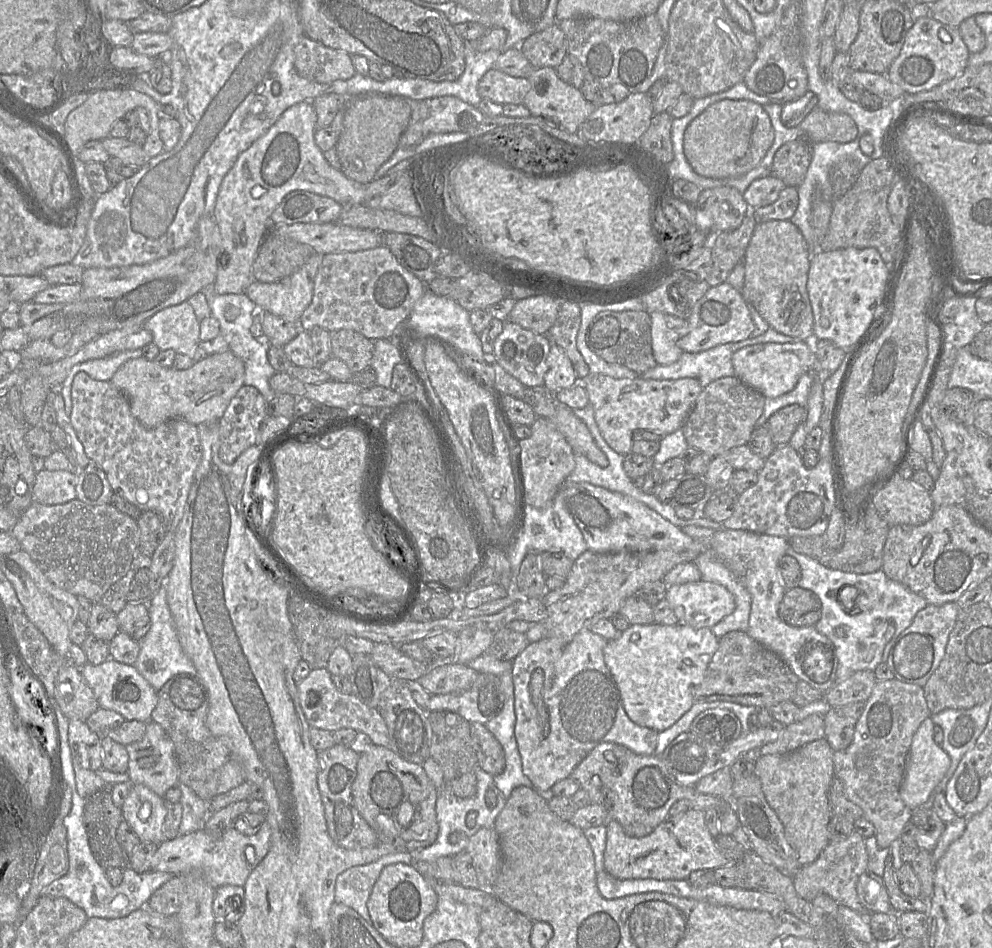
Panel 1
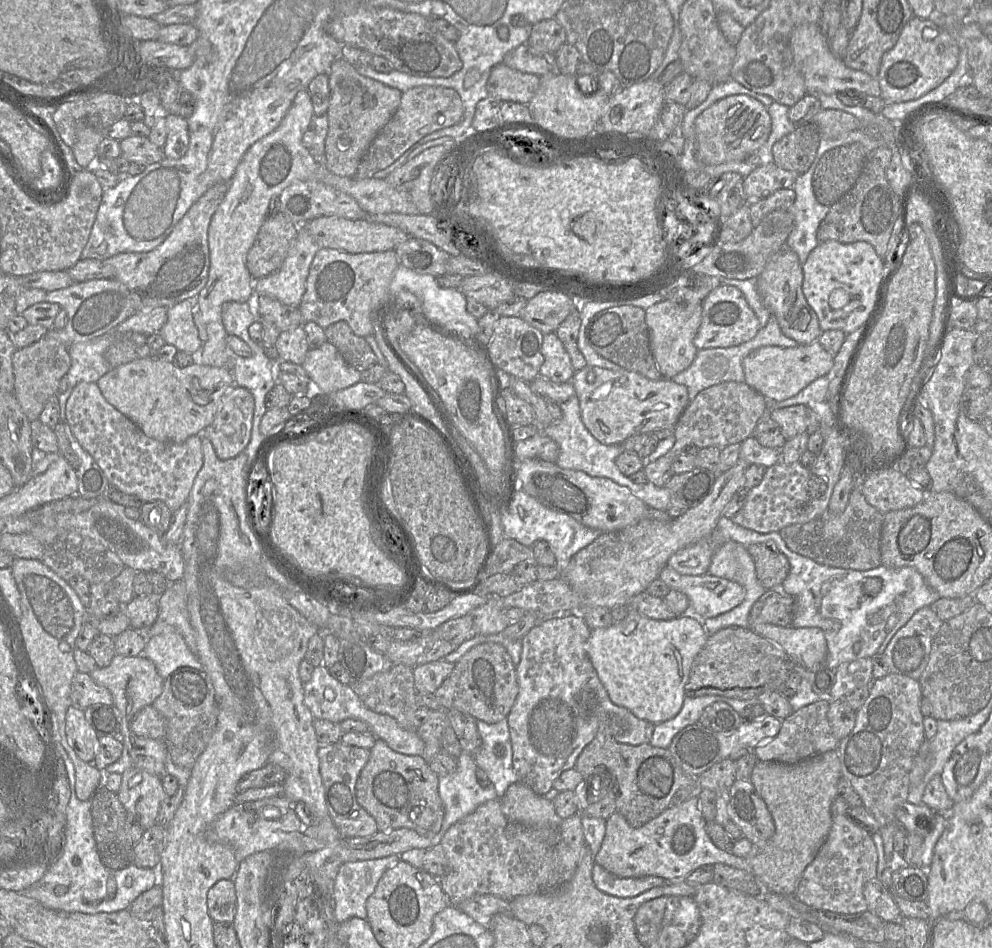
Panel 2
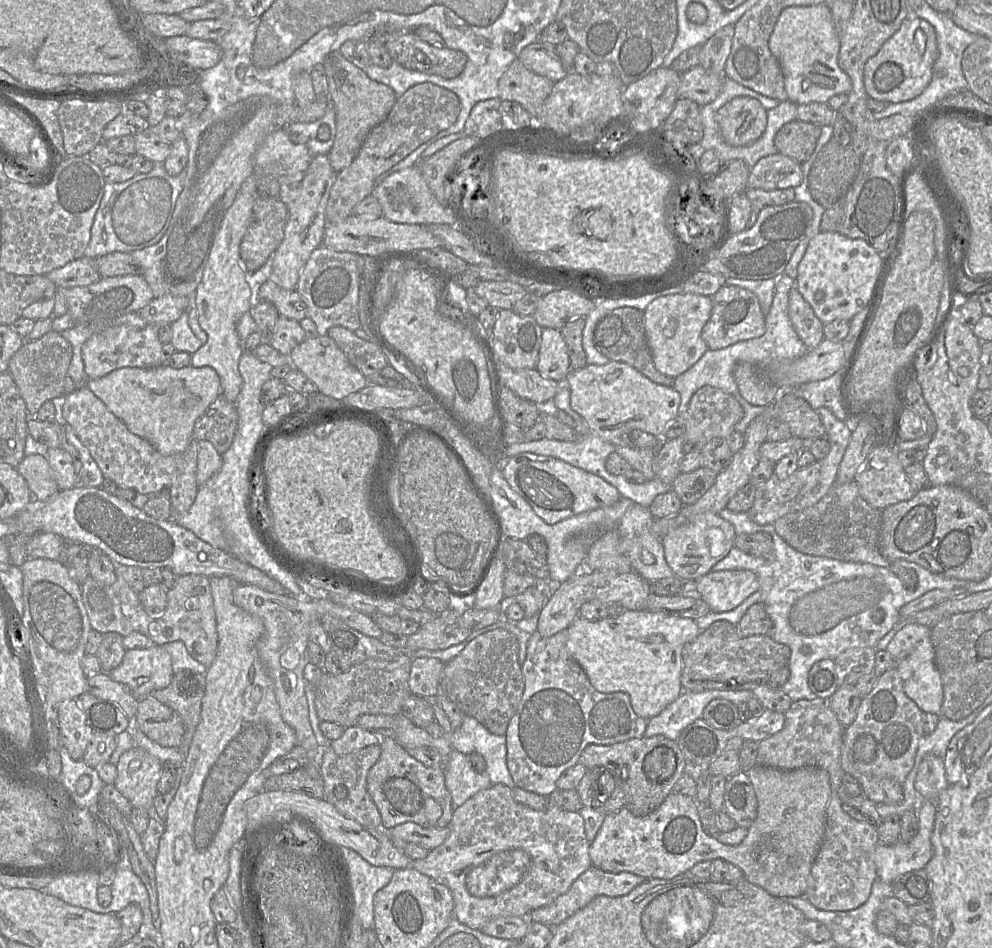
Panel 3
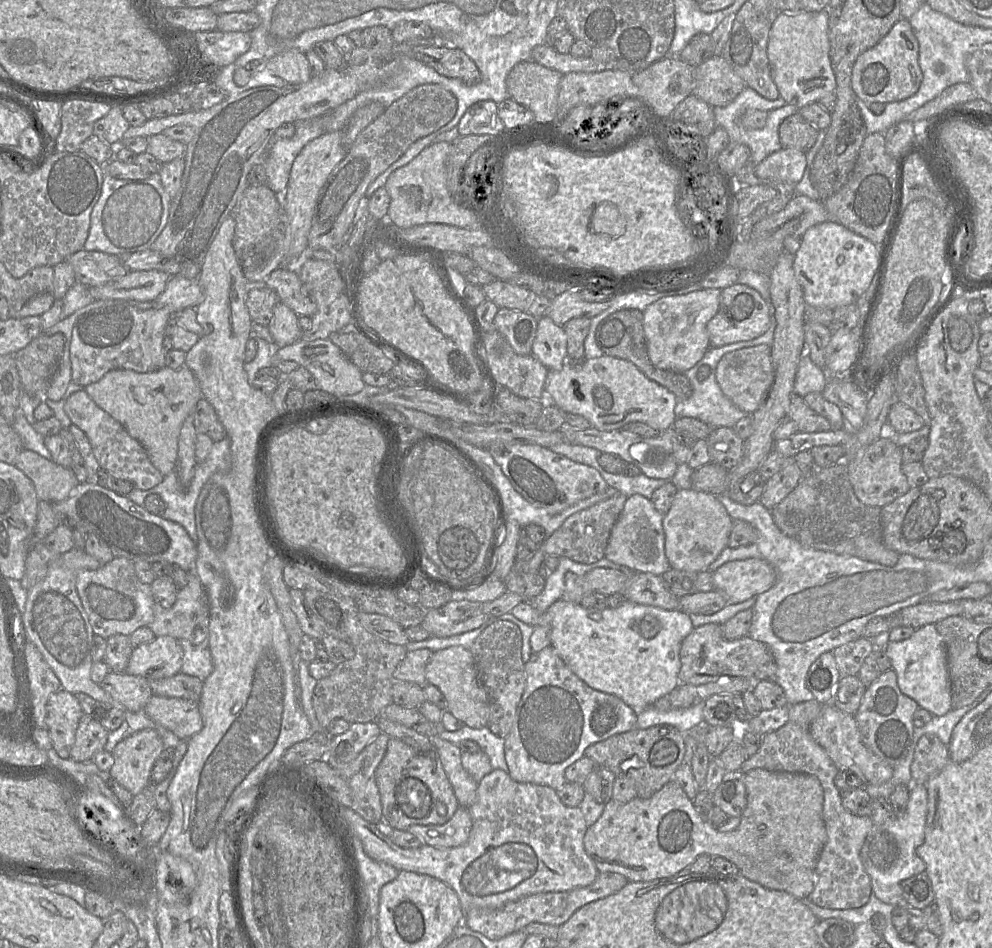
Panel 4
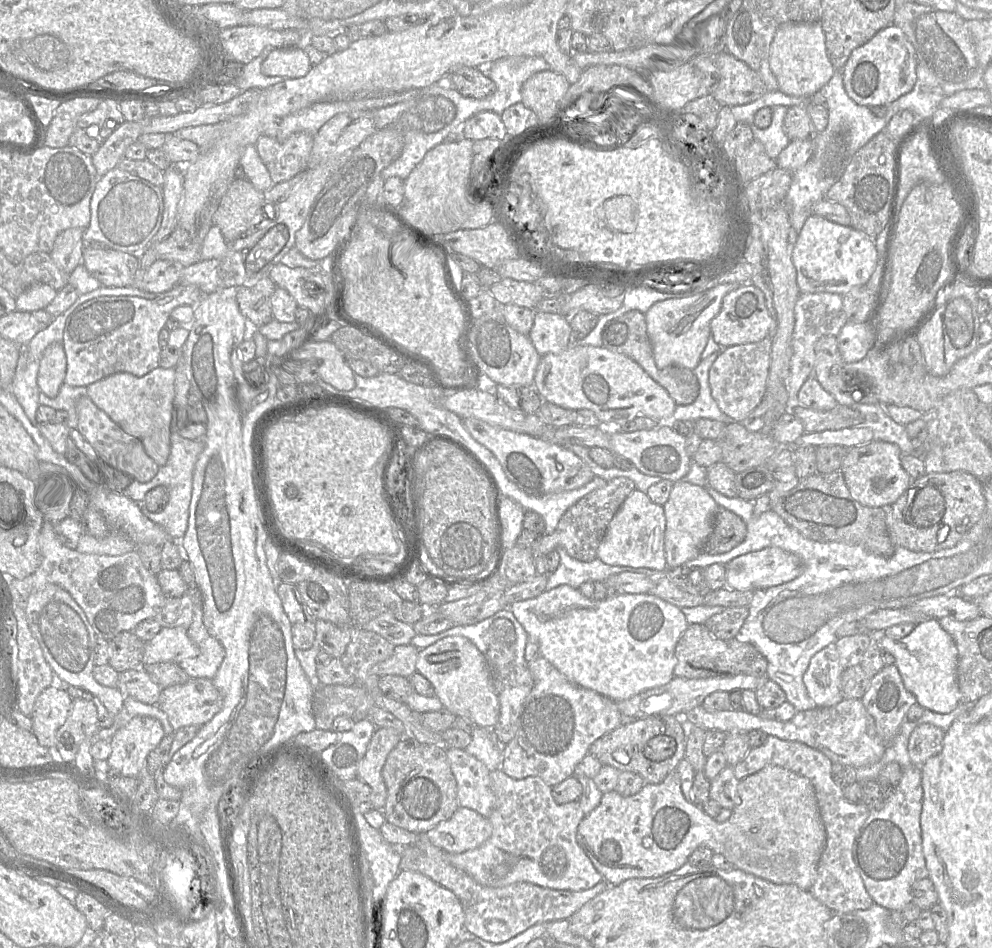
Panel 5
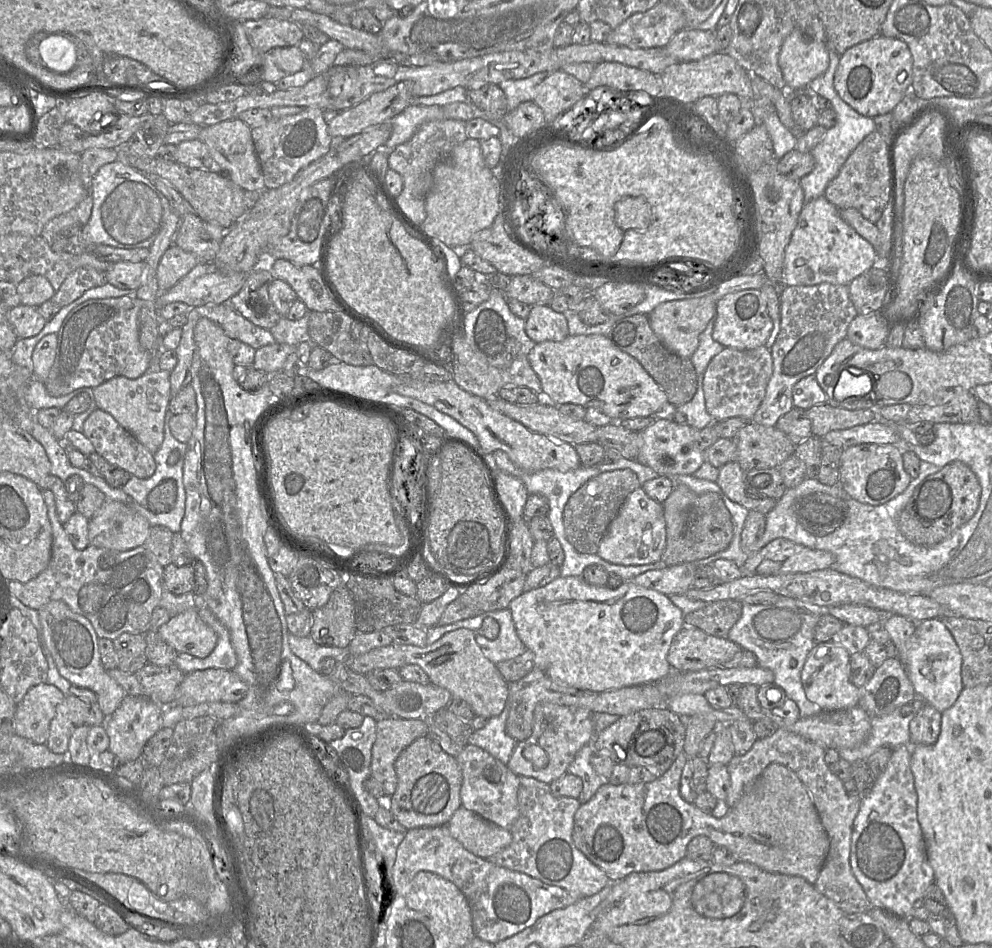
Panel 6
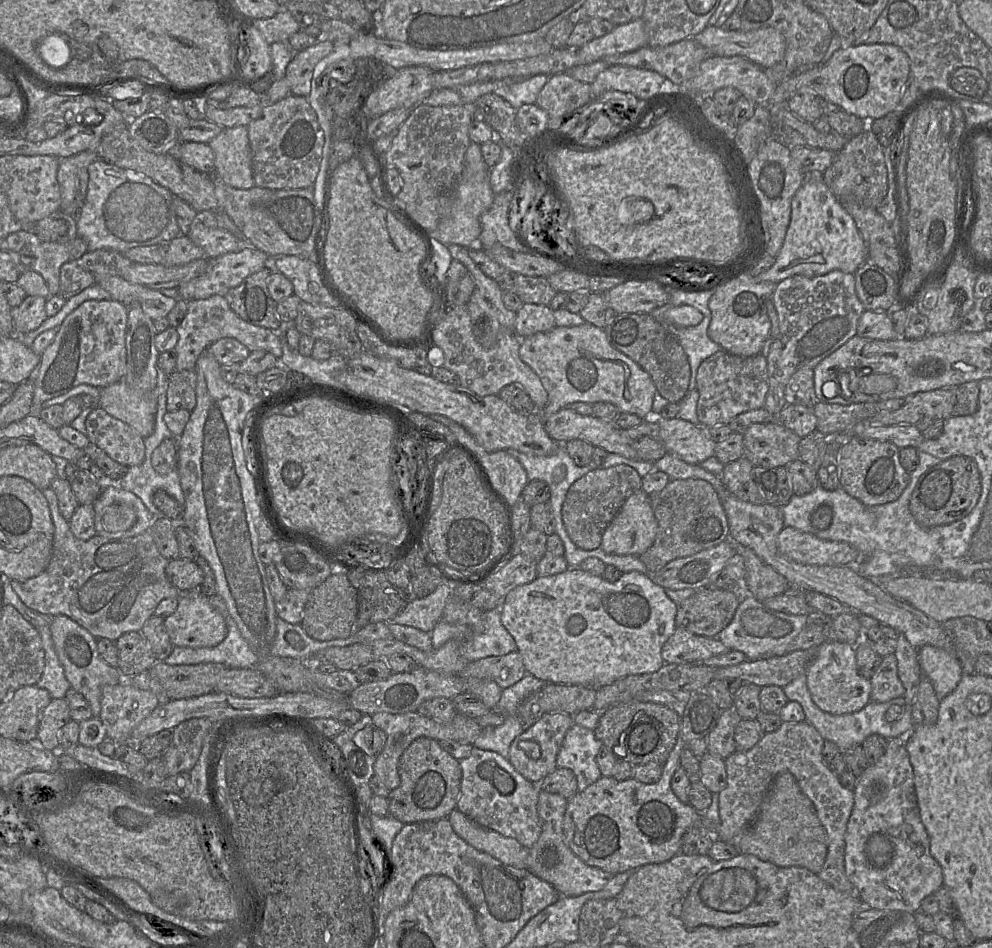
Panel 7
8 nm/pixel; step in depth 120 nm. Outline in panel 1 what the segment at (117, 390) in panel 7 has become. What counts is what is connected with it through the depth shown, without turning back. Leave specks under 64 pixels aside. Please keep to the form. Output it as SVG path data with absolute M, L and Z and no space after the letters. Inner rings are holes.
M231 350L209 356L196 362L191 368L178 370L172 367L163 367L154 360L150 361L143 356L128 360L114 373L110 382L128 399L132 415L146 428L155 428L172 419L183 419L198 426L201 423L219 420L231 399L244 385L245 367L242 360Z

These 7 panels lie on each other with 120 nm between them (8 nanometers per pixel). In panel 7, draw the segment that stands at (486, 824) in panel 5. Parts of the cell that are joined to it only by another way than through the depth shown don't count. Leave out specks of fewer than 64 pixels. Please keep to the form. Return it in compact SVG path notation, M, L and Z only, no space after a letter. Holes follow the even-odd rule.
M456 808L447 819L454 832L475 849L491 855L505 865L527 869L529 849L516 839L482 827Z

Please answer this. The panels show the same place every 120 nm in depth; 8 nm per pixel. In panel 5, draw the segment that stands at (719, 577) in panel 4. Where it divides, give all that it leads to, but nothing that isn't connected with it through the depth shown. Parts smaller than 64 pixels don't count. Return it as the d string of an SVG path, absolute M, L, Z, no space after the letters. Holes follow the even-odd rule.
M771 546L735 557L725 564L725 570L725 587L734 590L759 592L795 579L803 572L804 564L795 554Z

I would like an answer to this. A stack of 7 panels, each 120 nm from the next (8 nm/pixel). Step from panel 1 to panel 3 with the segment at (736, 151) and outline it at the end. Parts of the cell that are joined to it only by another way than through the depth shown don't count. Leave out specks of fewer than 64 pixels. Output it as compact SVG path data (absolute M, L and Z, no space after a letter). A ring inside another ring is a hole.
M739 96L718 110L716 122L721 136L728 145L751 145L766 129L767 110L757 99Z

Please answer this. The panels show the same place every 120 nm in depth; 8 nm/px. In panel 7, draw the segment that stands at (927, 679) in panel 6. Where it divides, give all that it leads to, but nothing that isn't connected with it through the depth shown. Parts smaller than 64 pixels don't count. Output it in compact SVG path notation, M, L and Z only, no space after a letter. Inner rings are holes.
M924 645L917 651L922 675L931 682L939 700L958 685L963 672L956 655L942 648Z

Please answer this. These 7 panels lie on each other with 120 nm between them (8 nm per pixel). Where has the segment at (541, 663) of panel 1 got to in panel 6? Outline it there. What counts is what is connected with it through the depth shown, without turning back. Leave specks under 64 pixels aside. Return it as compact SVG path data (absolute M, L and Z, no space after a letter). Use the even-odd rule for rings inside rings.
M541 702L537 704L534 710L531 735L527 739L517 742L507 766L518 776L530 777L550 784L568 772L568 767L574 760L577 752L583 746L592 744L595 736L593 712L590 710ZM531 745L538 745L546 752L549 759L546 767L538 769L524 758L524 749Z

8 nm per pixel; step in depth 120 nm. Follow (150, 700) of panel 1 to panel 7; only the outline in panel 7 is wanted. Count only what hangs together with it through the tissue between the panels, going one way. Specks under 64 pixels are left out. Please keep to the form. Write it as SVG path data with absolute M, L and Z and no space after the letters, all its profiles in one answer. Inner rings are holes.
M198 590L181 592L176 610L164 619L173 646L207 648L220 644L227 635L224 617Z

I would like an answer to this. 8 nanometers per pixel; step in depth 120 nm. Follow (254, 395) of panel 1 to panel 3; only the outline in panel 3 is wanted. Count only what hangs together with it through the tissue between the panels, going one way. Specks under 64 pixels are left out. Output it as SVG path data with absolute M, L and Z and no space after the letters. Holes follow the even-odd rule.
M219 395L195 421L193 438L210 442L222 455L230 448L237 425L236 404Z

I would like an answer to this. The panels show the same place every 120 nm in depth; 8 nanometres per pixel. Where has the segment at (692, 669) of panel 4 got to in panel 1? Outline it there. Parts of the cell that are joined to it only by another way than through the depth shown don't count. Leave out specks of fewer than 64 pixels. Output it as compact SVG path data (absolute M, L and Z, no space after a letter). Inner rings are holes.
M731 631L719 638L718 648L713 654L704 678L692 689L695 702L726 701L742 706L754 706L770 709L783 701L791 701L799 682L797 675L774 652L751 638L747 632Z

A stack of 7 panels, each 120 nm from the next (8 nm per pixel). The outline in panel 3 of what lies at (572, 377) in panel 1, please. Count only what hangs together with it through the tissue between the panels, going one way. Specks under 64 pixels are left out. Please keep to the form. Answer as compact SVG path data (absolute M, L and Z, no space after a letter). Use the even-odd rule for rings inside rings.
M542 329L536 370L542 377L556 382L566 378L570 371L570 359L560 330Z

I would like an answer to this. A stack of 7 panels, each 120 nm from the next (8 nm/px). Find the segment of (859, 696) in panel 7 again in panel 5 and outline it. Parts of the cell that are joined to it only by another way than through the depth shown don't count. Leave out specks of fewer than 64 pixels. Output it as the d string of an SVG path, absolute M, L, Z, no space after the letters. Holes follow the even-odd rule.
M834 644L812 656L803 683L817 707L831 707L844 699L840 690L844 670Z

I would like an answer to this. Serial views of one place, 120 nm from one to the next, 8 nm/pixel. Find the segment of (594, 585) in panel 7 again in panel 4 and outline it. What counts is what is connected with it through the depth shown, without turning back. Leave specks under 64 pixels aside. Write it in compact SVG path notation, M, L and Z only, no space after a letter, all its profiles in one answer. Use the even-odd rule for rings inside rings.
M559 599L542 614L530 602L522 602L511 613L533 627L549 626L551 645L581 680L595 690L620 698L637 713L680 683L681 642L694 629L690 615L680 609L667 610L628 600L617 608L596 610Z

